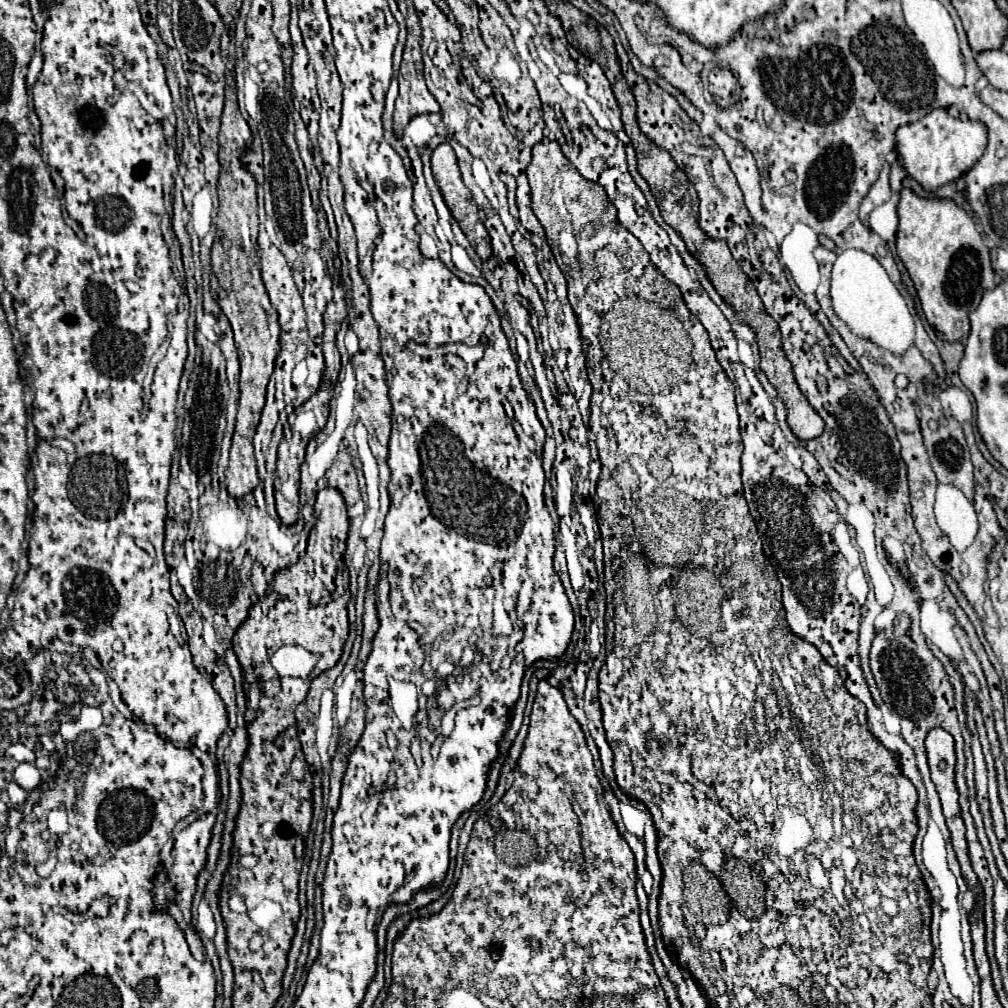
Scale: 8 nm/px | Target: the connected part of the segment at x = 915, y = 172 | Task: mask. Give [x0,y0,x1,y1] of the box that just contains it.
[895,110,987,192]

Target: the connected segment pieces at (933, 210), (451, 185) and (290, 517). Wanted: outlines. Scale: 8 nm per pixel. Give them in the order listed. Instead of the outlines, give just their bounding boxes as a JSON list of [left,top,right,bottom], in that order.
[[897,190,993,342],[431,142,491,260],[275,424,311,524]]

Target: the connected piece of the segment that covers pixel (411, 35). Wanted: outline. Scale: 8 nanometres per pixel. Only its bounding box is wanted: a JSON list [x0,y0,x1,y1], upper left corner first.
[393,22,439,132]

